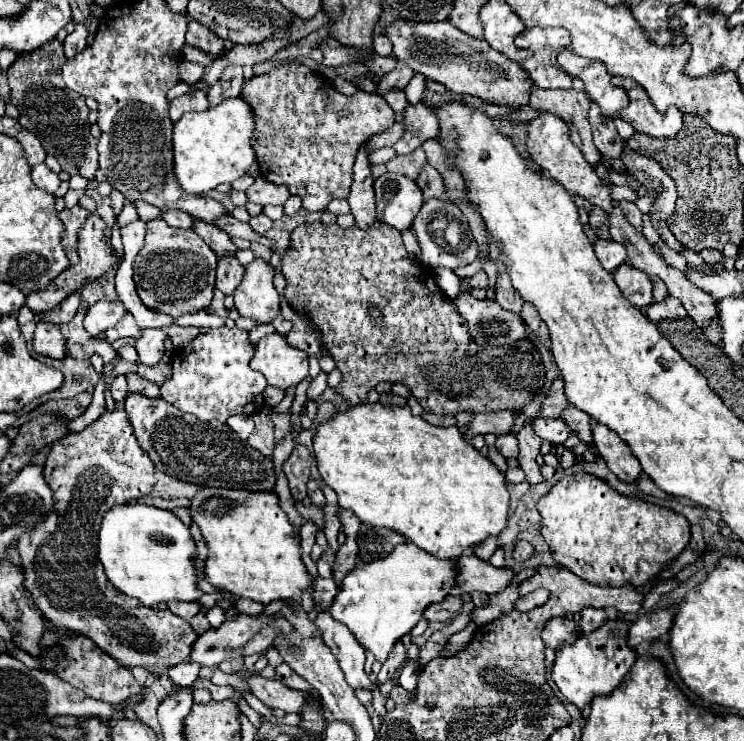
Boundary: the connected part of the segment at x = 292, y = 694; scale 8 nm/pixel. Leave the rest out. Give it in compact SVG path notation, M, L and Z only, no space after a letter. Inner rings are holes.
M254 673L248 679L248 685L250 685L250 693L258 697L264 705L282 709L284 713L300 713L308 701L308 693L294 691L278 681L268 681L258 673Z

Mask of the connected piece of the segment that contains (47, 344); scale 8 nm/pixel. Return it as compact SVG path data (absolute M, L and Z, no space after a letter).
M42 321L36 323L32 345L38 355L50 357L50 359L64 359L66 357L66 339L60 333L58 325L42 323Z

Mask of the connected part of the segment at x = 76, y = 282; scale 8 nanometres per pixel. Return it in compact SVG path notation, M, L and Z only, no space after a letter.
M90 213L82 231L78 233L78 255L80 261L72 267L68 267L62 275L58 275L58 279L54 279L54 283L50 283L50 287L46 291L38 291L38 295L28 295L26 297L26 305L34 311L34 315L38 313L46 313L52 311L54 307L58 307L58 303L62 303L64 299L68 299L72 293L80 293L90 281L98 281L102 279L108 271L114 271L120 265L120 257L116 253L116 249L108 243L108 239L104 237L106 231L106 223L98 213Z

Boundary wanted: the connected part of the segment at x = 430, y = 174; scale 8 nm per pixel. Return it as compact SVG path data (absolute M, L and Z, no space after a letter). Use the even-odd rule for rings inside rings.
M430 163L424 165L424 171L418 175L416 183L418 183L418 187L424 193L424 199L430 199L430 197L436 197L438 199L438 197L442 197L446 193L442 175Z

